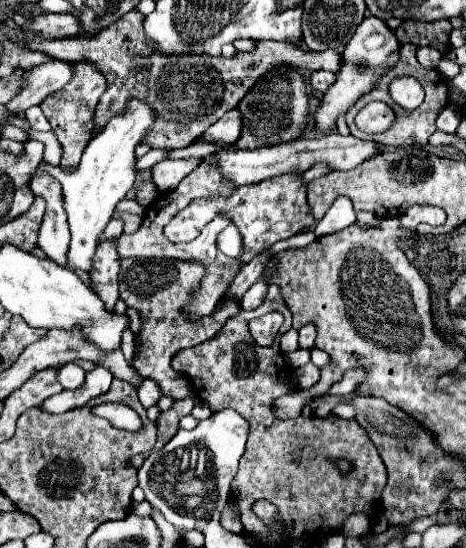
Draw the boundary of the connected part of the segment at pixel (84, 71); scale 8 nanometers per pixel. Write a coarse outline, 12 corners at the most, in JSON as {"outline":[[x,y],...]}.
{"outline":[[94,63],[74,75],[40,105],[76,167],[92,139],[94,107],[106,79]]}

